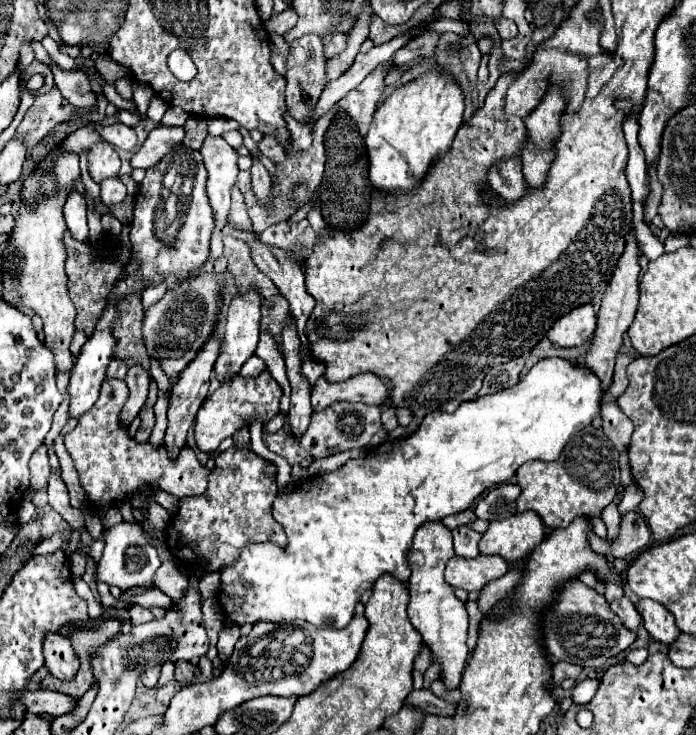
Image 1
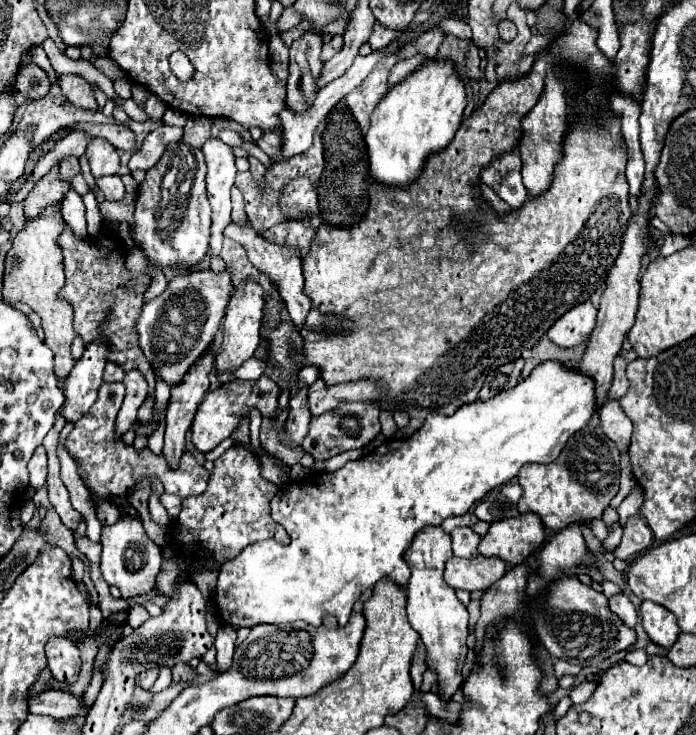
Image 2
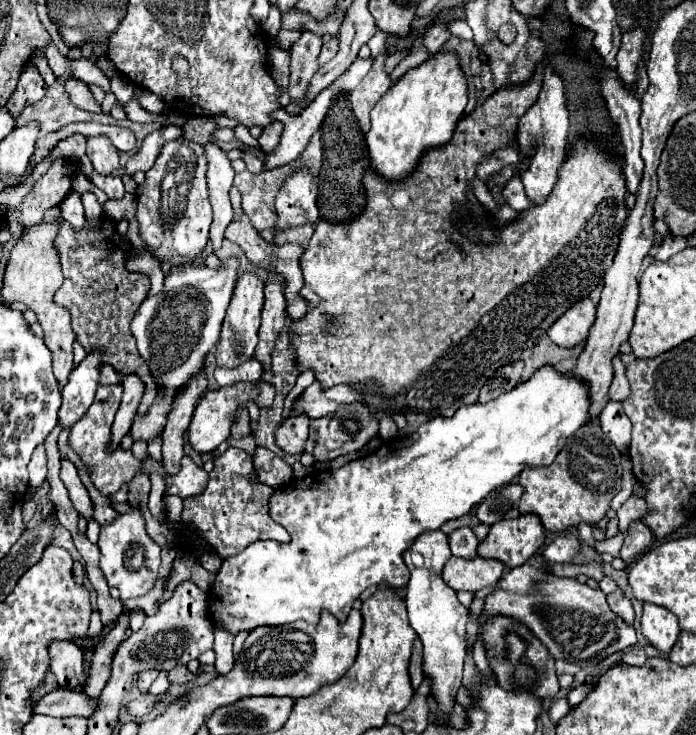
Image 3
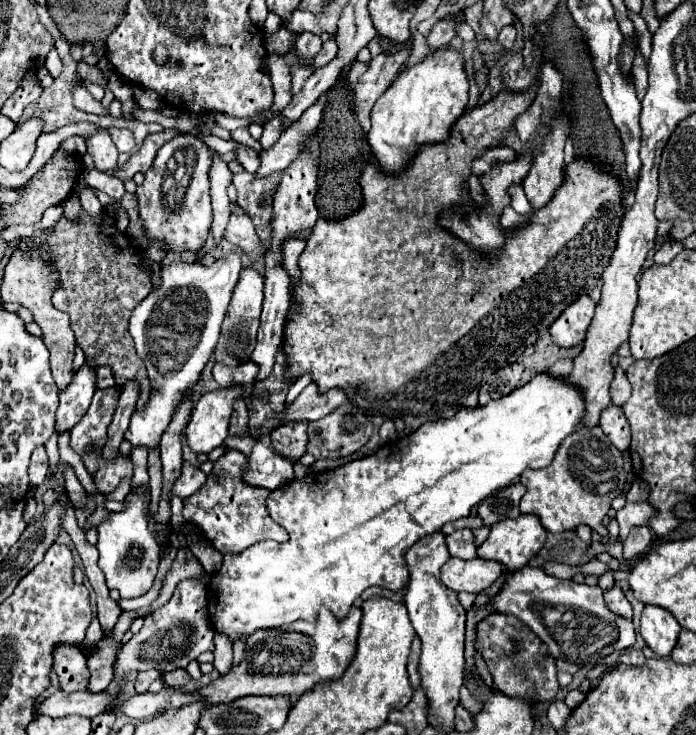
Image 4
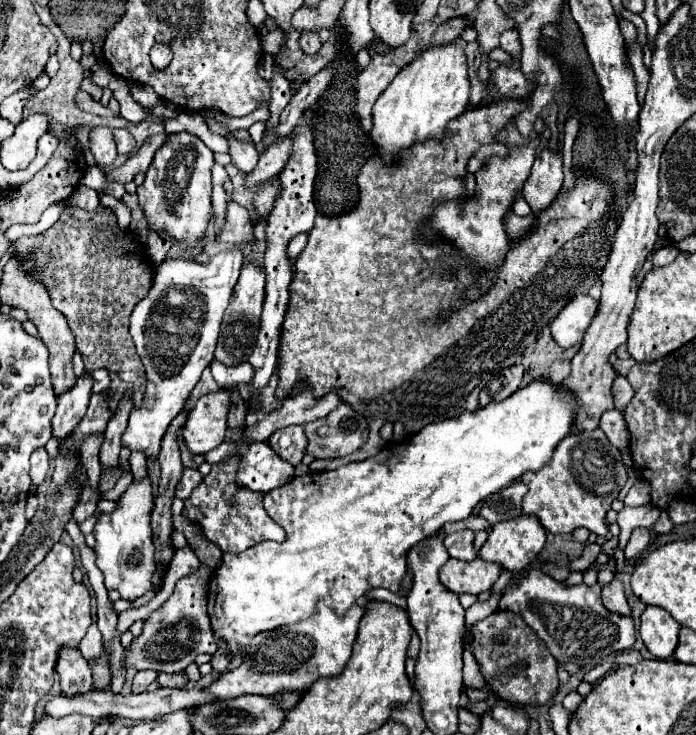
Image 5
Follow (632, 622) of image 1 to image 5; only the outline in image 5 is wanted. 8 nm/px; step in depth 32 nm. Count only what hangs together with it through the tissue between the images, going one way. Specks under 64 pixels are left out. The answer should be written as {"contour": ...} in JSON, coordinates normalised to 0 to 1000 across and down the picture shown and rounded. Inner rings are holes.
{"contour":[[[882,786],[876,797],[865,800],[865,816],[868,816],[871,827],[879,830],[882,835],[891,835],[891,838],[908,835],[902,816],[899,816],[899,808],[897,808],[897,800],[894,800],[894,792],[888,786]]]}

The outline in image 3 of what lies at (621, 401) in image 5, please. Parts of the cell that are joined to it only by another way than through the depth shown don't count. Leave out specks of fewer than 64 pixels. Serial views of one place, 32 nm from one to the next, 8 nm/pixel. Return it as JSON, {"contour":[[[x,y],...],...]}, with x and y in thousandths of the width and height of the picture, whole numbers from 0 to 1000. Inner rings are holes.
{"contour":[[[885,484],[879,495],[882,501],[882,517],[879,517],[879,525],[876,525],[876,544],[894,547],[902,539],[902,533],[905,533],[905,522],[902,522],[902,514],[899,514],[899,498],[891,490],[891,484]]]}

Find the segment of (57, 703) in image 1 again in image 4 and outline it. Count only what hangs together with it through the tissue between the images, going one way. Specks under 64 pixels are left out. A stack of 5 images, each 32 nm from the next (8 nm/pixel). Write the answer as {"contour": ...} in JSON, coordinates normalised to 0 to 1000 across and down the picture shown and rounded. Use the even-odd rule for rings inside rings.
{"contour":[[[83,939],[55,961],[55,969],[75,977],[92,977],[101,971],[132,977],[144,963],[149,963],[149,941],[129,944],[129,941]]]}

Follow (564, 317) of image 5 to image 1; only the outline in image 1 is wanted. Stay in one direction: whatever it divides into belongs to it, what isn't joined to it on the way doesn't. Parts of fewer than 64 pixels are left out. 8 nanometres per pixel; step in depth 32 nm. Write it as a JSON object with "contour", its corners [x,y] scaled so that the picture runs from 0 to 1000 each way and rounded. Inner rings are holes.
{"contour":[[[842,414],[839,419],[828,419],[828,424],[810,430],[810,435],[802,435],[787,449],[787,463],[796,471],[807,473],[836,471],[845,463],[851,463],[853,449],[856,449],[856,424],[851,422],[848,414]]]}

